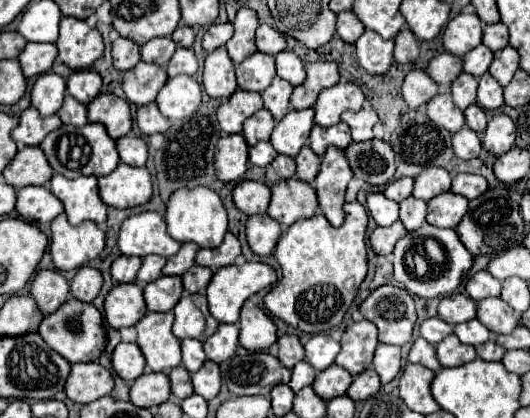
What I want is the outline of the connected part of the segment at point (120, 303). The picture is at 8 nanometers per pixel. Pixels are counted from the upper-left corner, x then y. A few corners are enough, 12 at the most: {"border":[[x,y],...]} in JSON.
{"border":[[137,283],[115,285],[105,299],[113,329],[131,327],[147,313]]}

